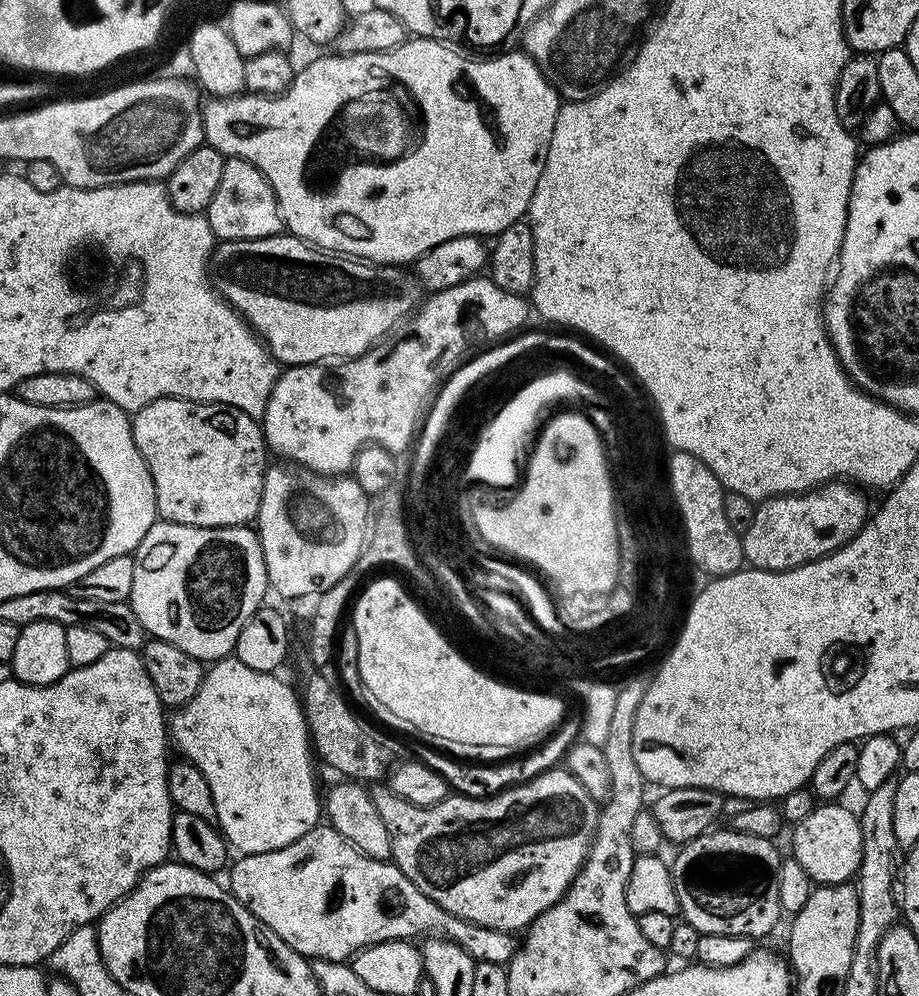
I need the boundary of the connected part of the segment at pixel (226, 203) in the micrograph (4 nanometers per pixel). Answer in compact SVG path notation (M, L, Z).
M242 157L225 159L222 182L214 190L214 198L208 203L206 219L217 241L261 240L267 236L278 236L285 231L284 215L272 189L271 182L261 169Z

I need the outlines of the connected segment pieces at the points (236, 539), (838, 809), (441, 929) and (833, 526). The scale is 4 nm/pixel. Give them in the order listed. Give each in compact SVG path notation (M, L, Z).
M157 519L136 547L134 559L136 569L130 603L145 633L178 646L178 650L186 650L186 654L201 662L215 662L233 655L238 634L242 634L252 615L260 611L265 603L264 595L270 592L266 558L262 554L259 535L252 526L199 528Z
M840 802L821 803L791 829L791 855L817 885L851 881L862 862L862 830L859 828L857 813L842 805Z
M327 822L317 824L315 828L312 828L306 834L302 834L302 838L290 842L290 846L282 846L278 850L270 850L268 853L241 855L238 860L240 861L236 865L234 865L235 863L231 865L231 868L233 867L232 884L230 883L232 895L238 898L238 902L245 904L267 928L274 930L274 934L278 934L278 938L285 940L299 956L311 958L313 961L339 960L344 962L349 958L355 957L357 952L363 952L366 948L373 948L376 944L385 944L387 940L411 941L413 938L416 938L412 936L453 940L462 950L466 950L466 954L470 954L473 960L477 962L485 960L486 962L494 962L495 964L502 965L507 965L518 947L517 937L511 932L488 929L486 926L476 925L474 922L463 920L460 917L455 917L454 914L448 913L438 902L426 898L426 894L422 894L422 890L418 890L418 886L410 878L406 878L406 874L402 874L402 870L396 864L387 860L375 860L366 854L362 854L349 840L342 838L342 834L338 834L338 830L334 830L331 824Z
M833 481L811 492L773 496L761 501L756 507L754 521L742 534L745 561L753 568L778 572L808 564L810 561L819 560L835 552L842 545L851 541L867 523L870 507L868 508L865 498L858 492L861 491L855 490L849 483Z

